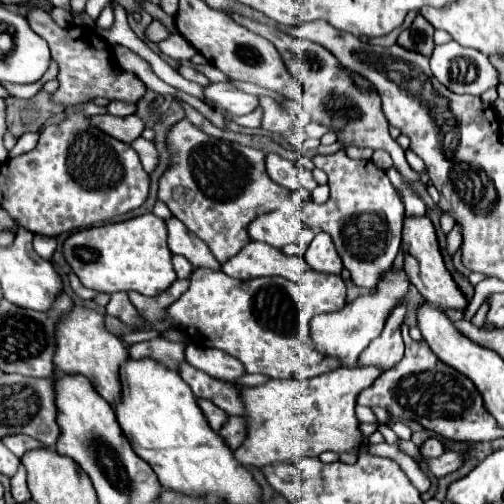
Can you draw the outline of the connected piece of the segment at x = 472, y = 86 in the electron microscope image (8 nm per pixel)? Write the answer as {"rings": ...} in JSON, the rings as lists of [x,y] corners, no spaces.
{"rings":[[[456,42],[436,46],[430,56],[430,68],[436,80],[454,94],[480,96],[498,84],[498,72],[490,60],[482,52]]]}

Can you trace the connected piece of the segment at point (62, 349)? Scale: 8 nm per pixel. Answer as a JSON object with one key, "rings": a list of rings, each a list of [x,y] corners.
{"rings":[[[76,306],[68,316],[60,320],[56,326],[56,356],[54,364],[56,370],[64,374],[82,374],[90,380],[94,390],[108,400],[108,404],[116,404],[120,396],[124,394],[124,380],[122,380],[122,366],[128,360],[128,350],[124,348],[124,342],[116,336],[112,336],[104,328],[104,318],[96,310],[88,310],[82,306]]]}

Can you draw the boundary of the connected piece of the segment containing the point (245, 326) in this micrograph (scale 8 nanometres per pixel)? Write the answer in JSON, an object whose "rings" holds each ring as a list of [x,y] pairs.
{"rings":[[[198,268],[192,274],[190,288],[166,308],[166,316],[190,342],[220,348],[236,356],[250,374],[258,372],[270,378],[308,380],[340,366],[334,358],[314,352],[308,336],[308,322],[312,316],[340,310],[344,304],[346,284],[342,276],[308,270],[300,282],[280,276],[262,276],[242,282],[222,270]]]}

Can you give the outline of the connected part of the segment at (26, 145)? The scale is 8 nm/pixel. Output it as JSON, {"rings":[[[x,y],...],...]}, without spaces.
{"rings":[[[24,134],[24,136],[20,136],[16,146],[8,152],[8,158],[16,158],[16,156],[22,156],[22,154],[34,150],[36,142],[38,142],[38,134]]]}

